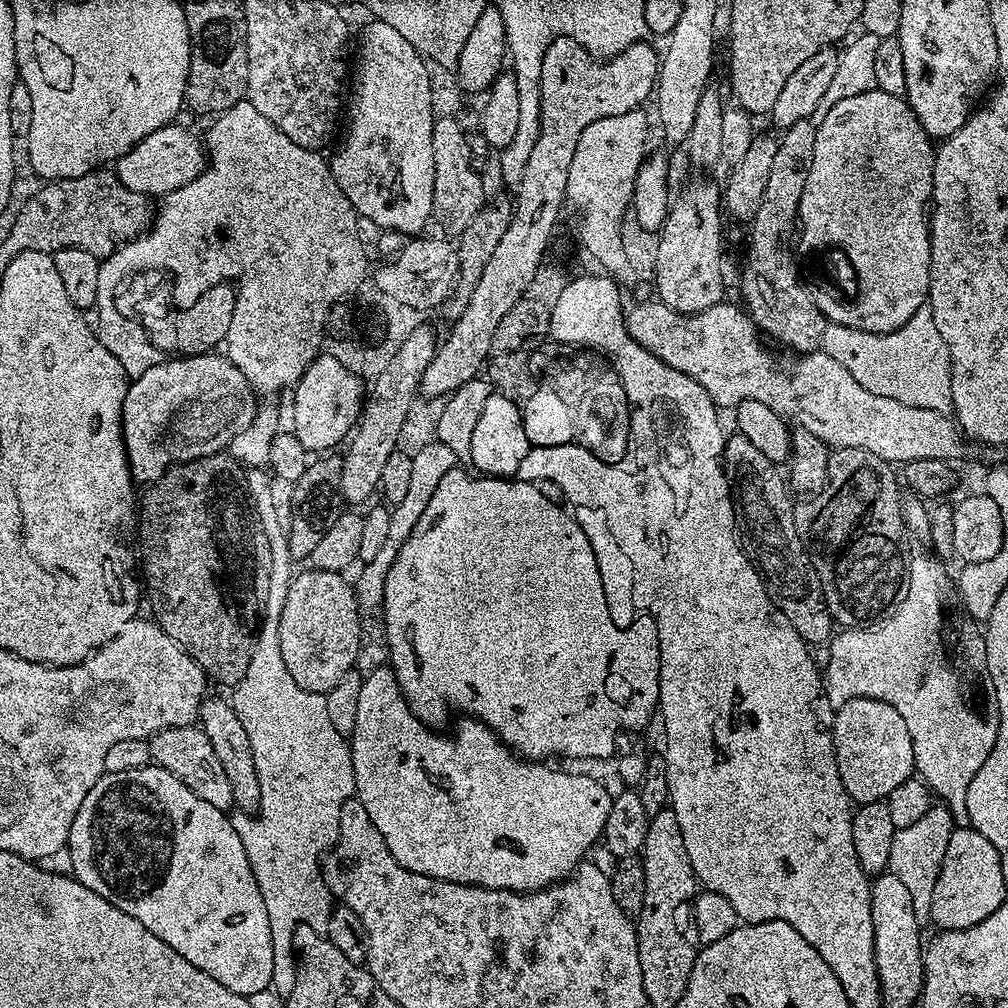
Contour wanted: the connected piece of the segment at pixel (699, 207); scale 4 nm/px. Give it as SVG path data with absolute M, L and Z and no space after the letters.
M712 180L697 184L685 183L679 195L671 201L668 216L658 229L658 250L654 273L655 295L676 312L701 312L721 303L724 296L724 254L720 250L720 216L722 220L722 188Z

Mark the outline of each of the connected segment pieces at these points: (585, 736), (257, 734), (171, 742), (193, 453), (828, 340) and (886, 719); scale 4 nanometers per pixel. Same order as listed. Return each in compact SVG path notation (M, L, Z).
M451 472L451 474L447 473L445 477L442 478L441 482L438 483L437 489L434 490L434 494L430 497L430 502L428 502L426 510L422 511L422 516L418 520L417 525L414 526L414 530L410 536L406 538L406 542L402 548L398 550L397 557L394 558L394 562L390 566L389 573L386 574L382 613L384 612L384 636L388 639L388 656L392 659L392 661L390 661L390 667L398 678L400 688L404 691L404 697L407 698L408 705L412 708L413 714L418 717L419 720L423 721L424 724L429 726L435 725L436 703L445 704L446 707L453 708L456 712L464 712L465 717L471 718L476 712L480 712L480 714L490 712L490 708L488 708L488 706L490 706L490 696L552 696L552 706L556 706L556 708L554 708L554 710L556 710L556 720L560 720L560 722L564 722L564 724L572 722L572 726L576 728L576 752L586 752L586 762L604 760L607 756L612 755L615 757L618 752L618 742L610 742L610 738L602 734L602 726L600 726L600 724L602 724L602 718L598 718L598 716L600 716L600 710L596 710L596 706L594 706L594 702L596 702L596 692L598 692L598 686L602 684L602 680L607 680L606 664L610 662L610 660L608 660L608 656L612 654L612 656L616 656L616 658L622 658L624 662L620 662L620 664L624 664L624 678L630 682L630 686L628 688L630 690L636 690L636 720L651 721L653 719L654 713L657 711L660 703L660 638L658 626L652 617L646 618L644 621L641 621L641 624L633 626L628 635L618 634L613 627L610 626L607 612L604 612L604 597L601 593L602 587L601 578L598 574L598 562L595 561L592 551L590 550L590 539L589 537L580 535L578 522L574 522L574 518L568 517L568 511L572 509L570 494L568 494L568 492L566 492L566 490L564 490L564 488L562 488L556 480L552 480L552 478L542 478L542 476L540 476L540 478L534 478L534 483L530 486L533 491L541 495L547 503L552 504L552 507L556 507L558 510L550 510L550 512L548 512L548 516L550 516L548 520L532 520L532 522L530 522L530 526L524 526L524 524L520 526L514 518L510 518L508 514L504 514L502 510L498 510L498 500L492 500L492 483L489 483L487 480L483 483L472 483L472 480L464 479L464 476L460 475L460 472Z
M242 677L233 692L236 693L230 696L230 703L238 718L242 718L242 726L250 738L250 750L254 750L254 766L258 766L262 786L257 820L253 824L237 823L236 829L246 846L246 858L250 858L258 890L262 890L266 914L270 914L270 938L274 938L272 987L287 998L296 981L296 954L288 950L292 948L296 927L300 924L327 925L334 909L332 891L324 881L322 857L340 837L340 815L344 804L356 796L352 749L330 720L327 695L303 689L294 678L245 680Z
M203 727L167 728L151 737L150 747L153 761L159 767L170 770L174 778L186 782L186 786L190 786L190 790L194 790L198 798L206 798L210 806L225 810L235 805L234 790L230 778L226 776L226 769L222 766L222 758L218 758L218 750L214 750L214 746L210 744L210 738Z
M205 354L175 359L152 364L144 373L141 371L135 377L137 380L133 379L129 383L128 392L124 396L124 444L128 450L128 464L131 465L133 477L137 481L157 480L164 476L167 468L172 468L175 464L225 451L233 438L250 427L256 417L257 393L248 385L246 374L242 374L242 370L238 370L238 366L234 366L227 355Z
M919 308L898 330L893 332L866 332L863 328L845 326L839 322L828 322L824 325L824 333L820 339L820 348L830 358L842 362L846 370L850 370L854 382L858 386L866 386L870 394L882 394L886 398L894 398L898 402L904 400L952 400L952 367L950 354L946 350L946 342L942 342L942 334L938 334L938 326L934 326L934 314L927 308Z
M854 698L839 705L832 717L832 741L838 774L853 805L887 801L890 793L902 782L913 779L916 772L914 742L906 718L888 700Z

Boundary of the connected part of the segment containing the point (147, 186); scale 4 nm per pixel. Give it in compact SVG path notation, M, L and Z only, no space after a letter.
M173 122L154 130L154 134L146 134L142 142L138 142L126 154L122 154L114 161L114 171L122 182L122 185L129 187L130 190L137 191L138 194L146 195L151 198L163 198L168 193L186 186L199 178L200 173L206 167L206 148L200 140L188 128L183 128L180 122Z

